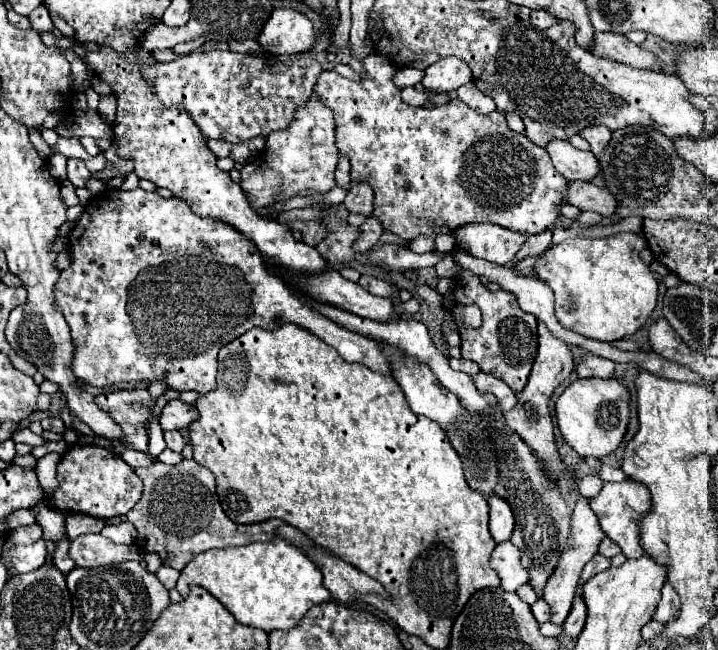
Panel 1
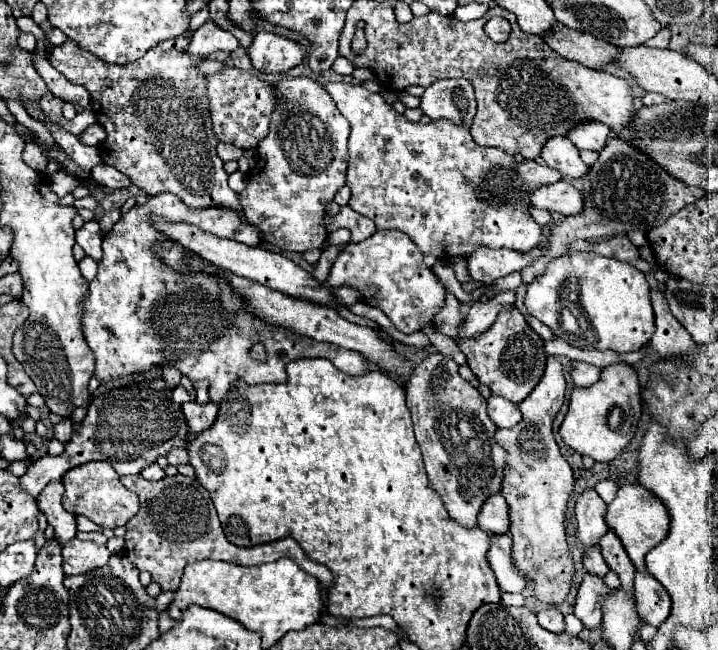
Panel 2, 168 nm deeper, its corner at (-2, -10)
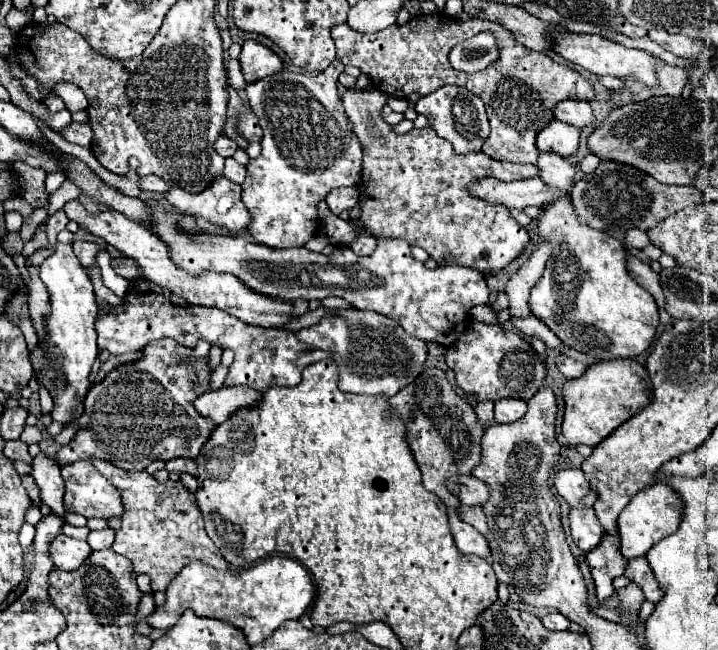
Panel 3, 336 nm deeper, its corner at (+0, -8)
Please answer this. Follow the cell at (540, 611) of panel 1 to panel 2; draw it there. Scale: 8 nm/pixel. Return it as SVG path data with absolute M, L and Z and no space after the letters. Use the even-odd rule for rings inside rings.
M546 608L546 610L538 612L536 616L538 616L538 624L548 632L564 632L564 628L566 628L564 616L558 608Z

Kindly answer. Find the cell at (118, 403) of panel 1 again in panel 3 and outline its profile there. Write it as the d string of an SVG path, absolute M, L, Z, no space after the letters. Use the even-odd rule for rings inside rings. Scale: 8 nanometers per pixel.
M166 338L166 342L152 342L144 350L142 360L110 372L106 380L102 380L100 384L94 384L84 400L84 414L76 420L78 432L74 434L70 444L58 450L58 454L54 456L54 462L60 466L66 466L78 460L108 460L126 472L140 472L140 470L146 470L148 464L154 460L168 462L180 456L196 458L200 452L200 446L208 440L216 424L202 418L192 406L192 400L208 390L208 380L210 380L210 370L206 368L208 358L204 360L192 358L182 364L174 362L174 358L186 358L188 354L190 350L178 346L174 340Z

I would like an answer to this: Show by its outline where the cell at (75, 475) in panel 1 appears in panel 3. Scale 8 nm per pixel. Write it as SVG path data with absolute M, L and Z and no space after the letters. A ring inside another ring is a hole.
M72 462L62 466L62 478L66 482L64 506L68 512L104 520L120 518L124 514L120 490L116 490L92 462Z

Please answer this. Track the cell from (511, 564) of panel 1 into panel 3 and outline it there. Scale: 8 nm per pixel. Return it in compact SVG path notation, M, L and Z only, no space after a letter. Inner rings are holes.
M462 506L460 512L462 512L462 520L468 522L468 524L472 524L482 536L488 536L488 534L490 534L490 524L488 524L488 518L486 518L486 514L482 512L482 508Z

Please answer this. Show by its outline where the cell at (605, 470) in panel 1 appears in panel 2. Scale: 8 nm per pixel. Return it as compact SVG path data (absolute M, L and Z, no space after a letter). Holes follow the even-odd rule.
M602 480L596 484L596 492L600 494L600 498L610 504L614 498L616 498L616 492L618 492L618 486L612 482L612 480Z

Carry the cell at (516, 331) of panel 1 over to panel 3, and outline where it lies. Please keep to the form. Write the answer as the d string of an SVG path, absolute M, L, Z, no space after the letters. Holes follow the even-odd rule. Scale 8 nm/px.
M472 320L458 342L446 350L446 364L456 372L456 382L464 394L474 394L482 400L520 398L530 400L546 378L546 364L524 336L500 324L484 324Z

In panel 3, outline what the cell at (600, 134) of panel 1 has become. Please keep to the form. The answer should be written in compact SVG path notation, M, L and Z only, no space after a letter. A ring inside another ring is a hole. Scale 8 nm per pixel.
M578 100L558 102L556 108L554 108L554 116L556 116L556 120L560 120L564 124L570 124L570 126L576 126L580 130L584 130L588 126L594 126L594 122L596 122L590 104L578 102Z

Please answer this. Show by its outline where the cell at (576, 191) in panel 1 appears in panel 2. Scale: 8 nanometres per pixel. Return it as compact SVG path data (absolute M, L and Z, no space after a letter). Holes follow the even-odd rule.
M566 180L546 184L530 192L530 206L548 212L560 212L564 216L574 216L582 212L582 194Z

